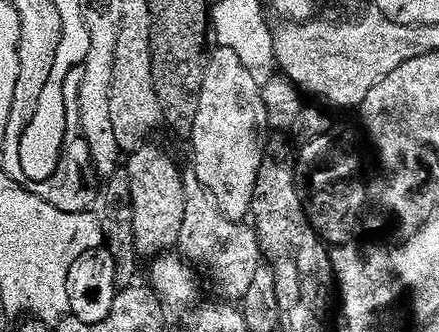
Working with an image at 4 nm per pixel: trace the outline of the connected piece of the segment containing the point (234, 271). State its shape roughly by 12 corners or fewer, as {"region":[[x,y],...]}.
{"region":[[188,171],[176,252],[240,300],[261,269],[252,226]]}

